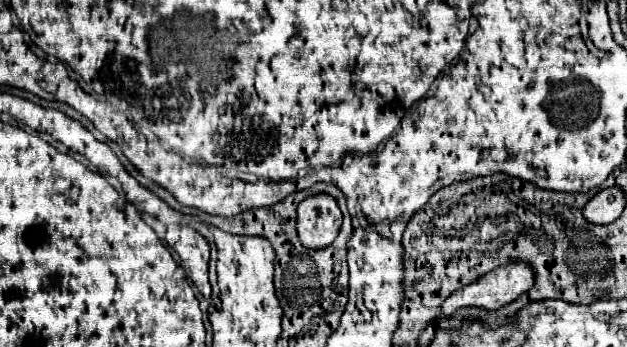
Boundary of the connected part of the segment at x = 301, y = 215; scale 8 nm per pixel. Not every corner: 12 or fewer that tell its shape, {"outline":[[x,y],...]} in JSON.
{"outline":[[313,194],[297,208],[309,250],[329,246],[341,228],[333,196]]}

